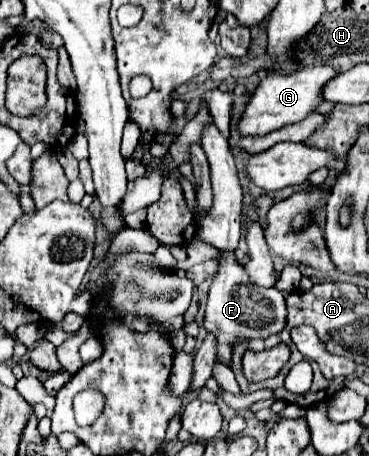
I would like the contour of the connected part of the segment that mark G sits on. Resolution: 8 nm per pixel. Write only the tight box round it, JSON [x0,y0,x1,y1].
[239,64,339,136]

